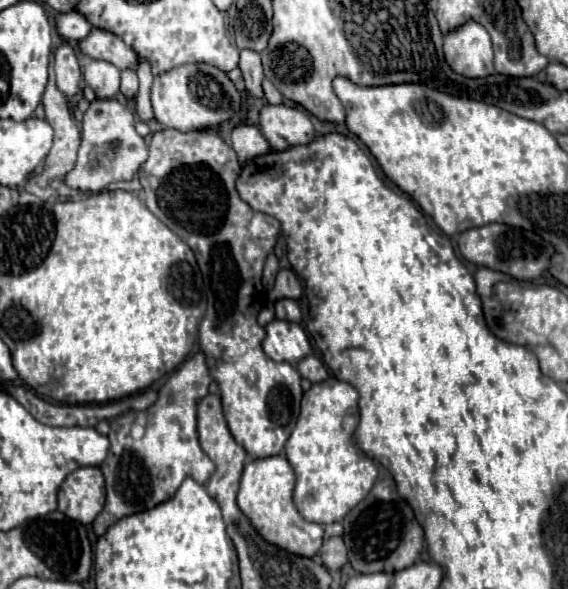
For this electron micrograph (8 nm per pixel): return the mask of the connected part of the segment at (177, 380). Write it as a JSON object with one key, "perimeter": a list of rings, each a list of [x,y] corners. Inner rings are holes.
{"perimeter":[[[198,352],[166,380],[156,404],[144,412],[130,410],[110,420],[110,452],[100,466],[106,480],[106,506],[94,520],[94,532],[98,536],[120,518],[148,510],[172,498],[182,480],[188,476],[200,484],[208,482],[214,472],[214,464],[198,442],[196,402],[208,394],[210,382],[212,376],[206,366],[204,352]],[[134,424],[144,426],[144,436],[138,440],[130,436],[130,428]]]}

